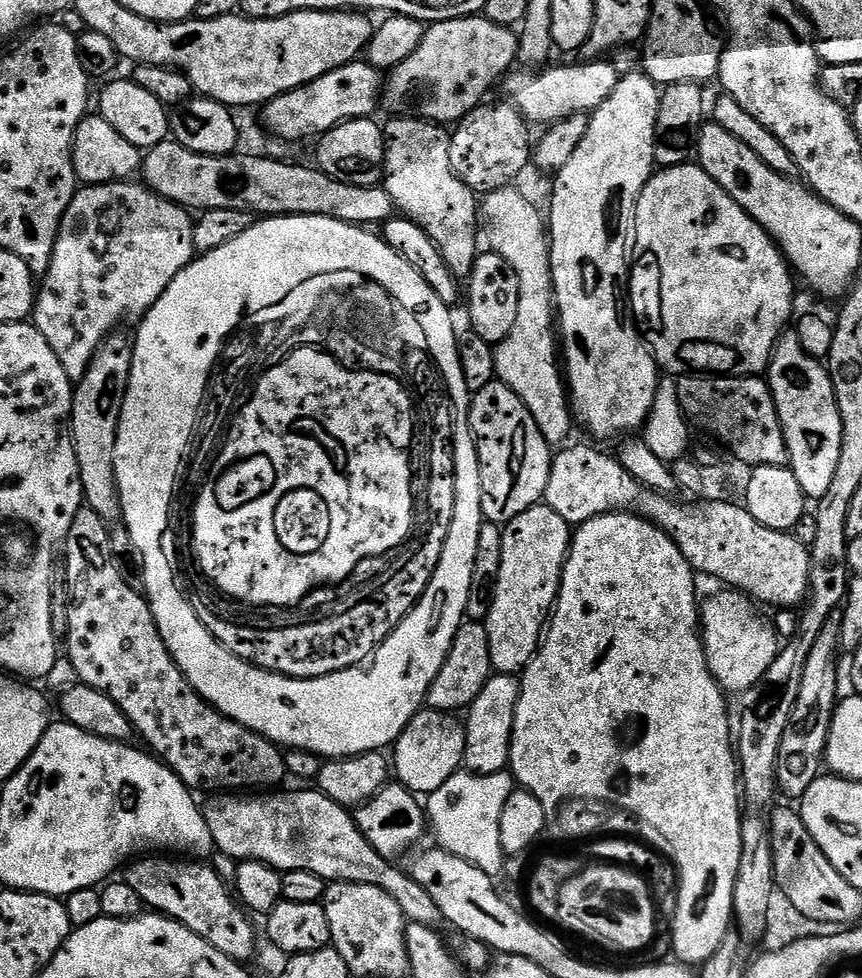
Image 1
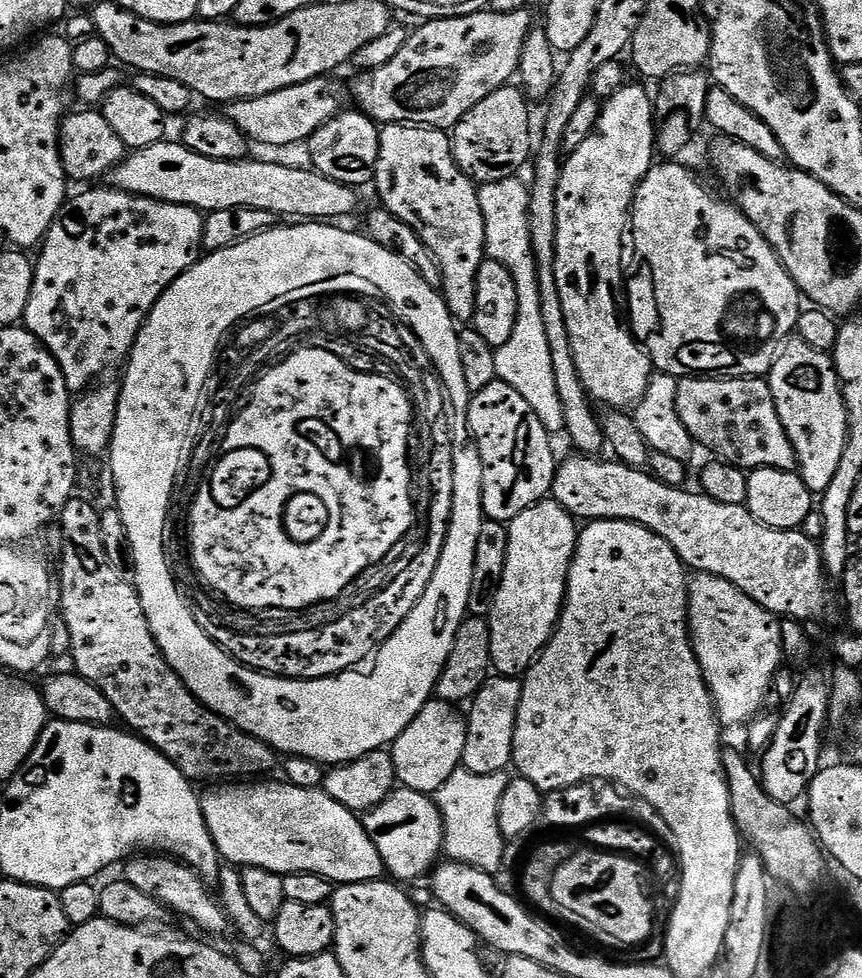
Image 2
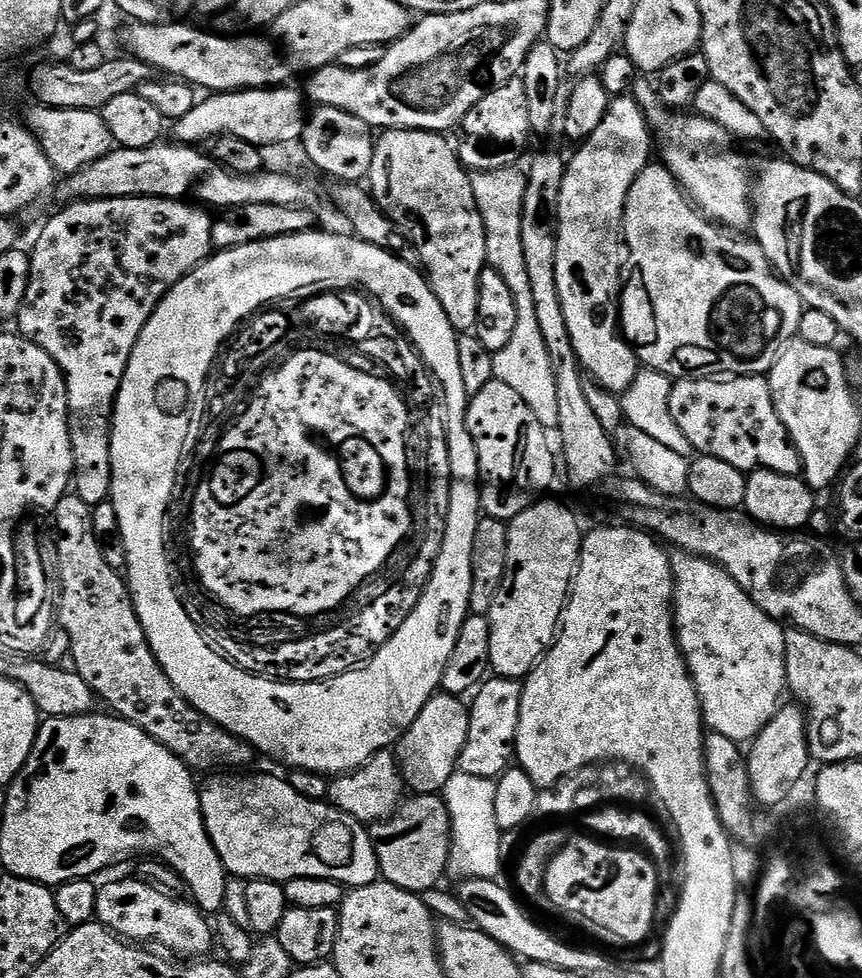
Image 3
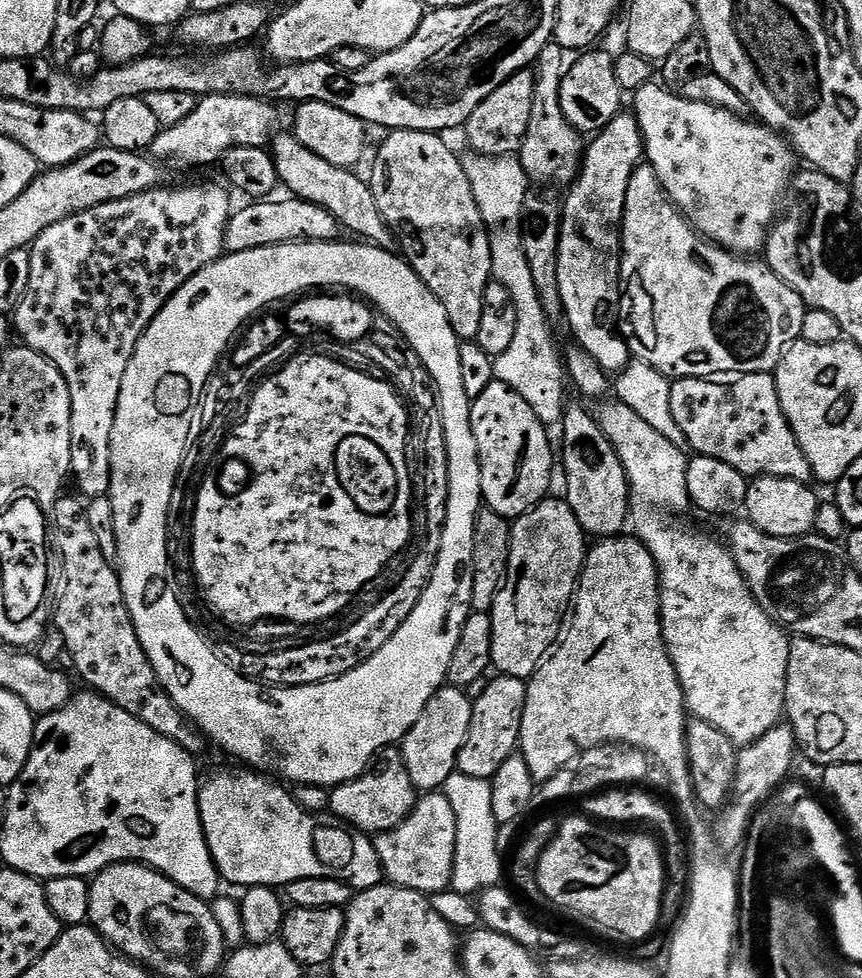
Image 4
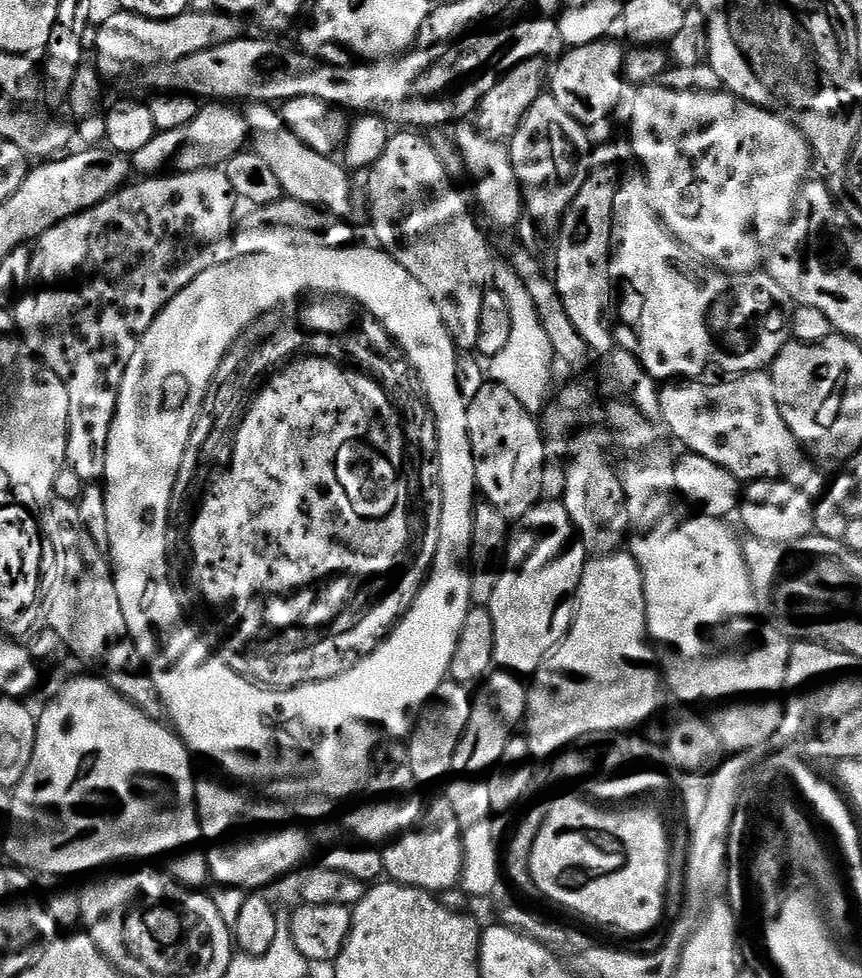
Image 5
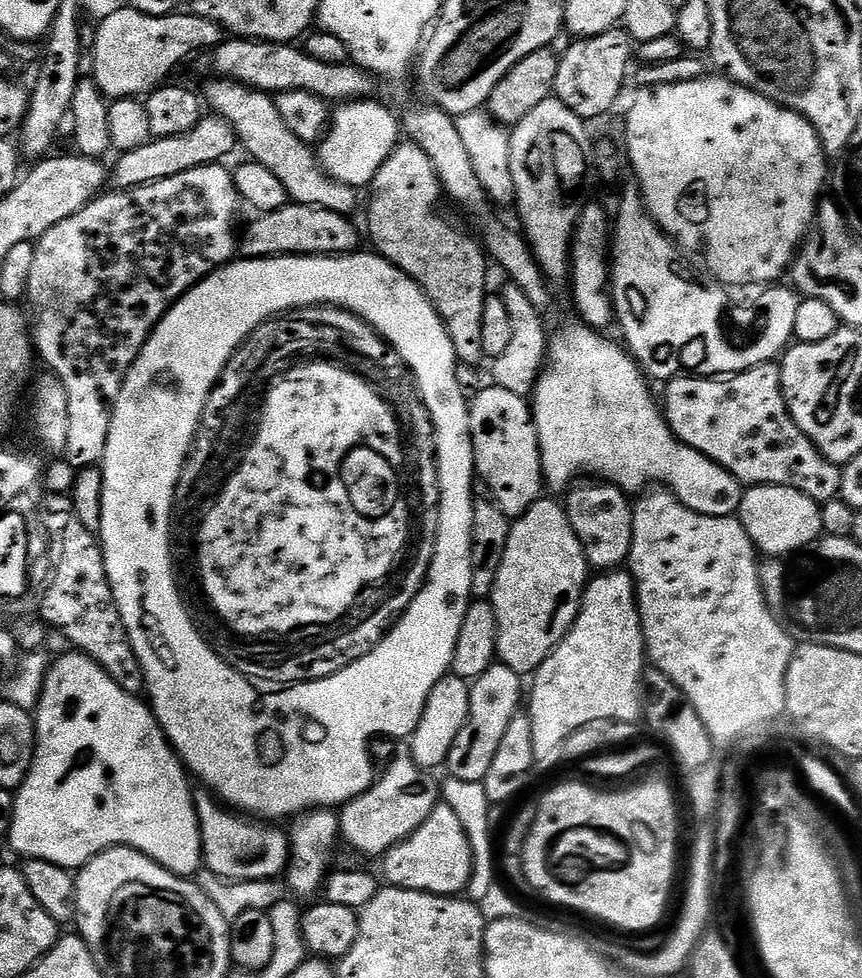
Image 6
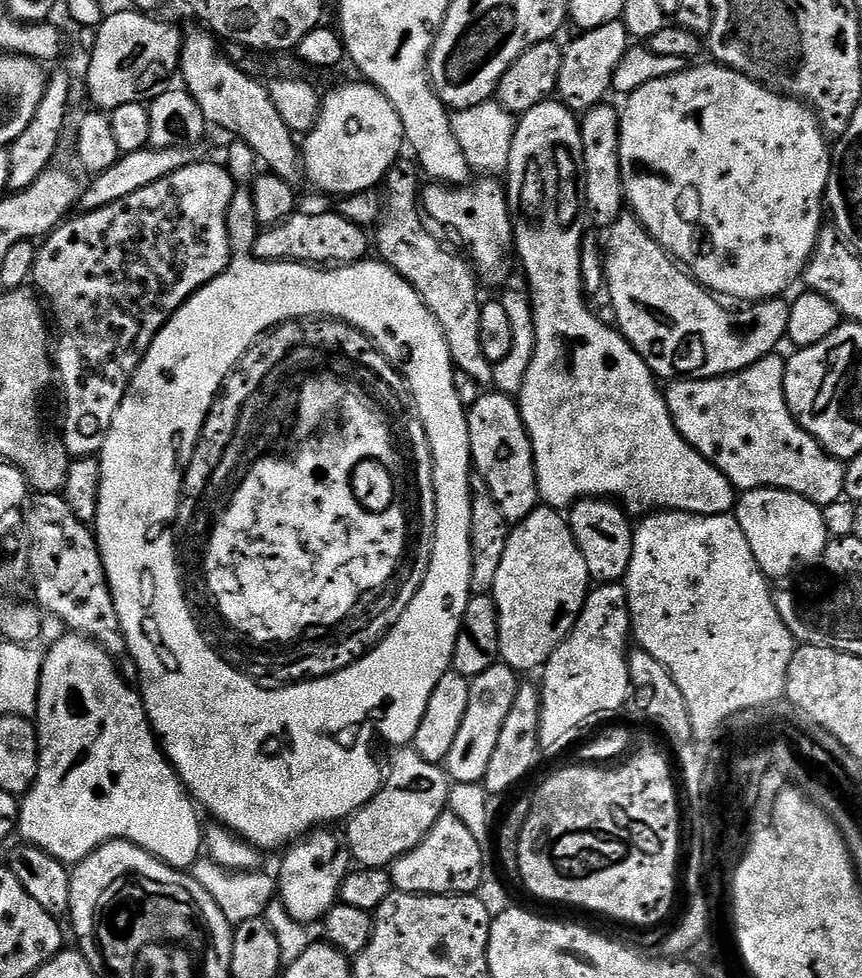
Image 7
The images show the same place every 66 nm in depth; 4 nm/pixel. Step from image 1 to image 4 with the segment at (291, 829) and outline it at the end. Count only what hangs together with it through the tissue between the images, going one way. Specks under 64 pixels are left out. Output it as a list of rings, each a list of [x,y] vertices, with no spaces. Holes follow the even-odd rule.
[[[247,766],[236,767],[240,768],[208,768],[205,772],[203,769],[198,776],[202,830],[212,860],[227,883],[229,880],[232,884],[244,884],[245,889],[279,889],[302,878],[334,878],[344,880],[354,890],[378,887],[382,882],[380,859],[375,843],[365,833],[331,814],[309,812],[291,791],[284,789],[287,787],[279,779]]]

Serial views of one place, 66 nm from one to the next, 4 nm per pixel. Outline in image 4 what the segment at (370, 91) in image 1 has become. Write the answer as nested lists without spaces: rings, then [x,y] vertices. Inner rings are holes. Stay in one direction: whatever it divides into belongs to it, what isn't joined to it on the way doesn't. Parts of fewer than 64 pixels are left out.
[[[205,96],[197,99],[194,110],[169,128],[161,128],[154,138],[150,152],[157,161],[177,160],[192,168],[207,164],[219,165],[224,155],[235,148],[264,148],[271,141],[276,128],[275,103],[261,100],[259,96]]]

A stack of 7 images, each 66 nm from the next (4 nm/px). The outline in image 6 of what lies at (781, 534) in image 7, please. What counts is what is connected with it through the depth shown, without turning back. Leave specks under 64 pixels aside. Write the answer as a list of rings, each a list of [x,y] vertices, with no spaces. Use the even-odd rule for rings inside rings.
[[[757,484],[745,491],[738,519],[752,539],[757,553],[768,558],[788,558],[803,553],[821,539],[824,527],[820,510],[821,505],[814,498],[798,490],[773,484]]]

